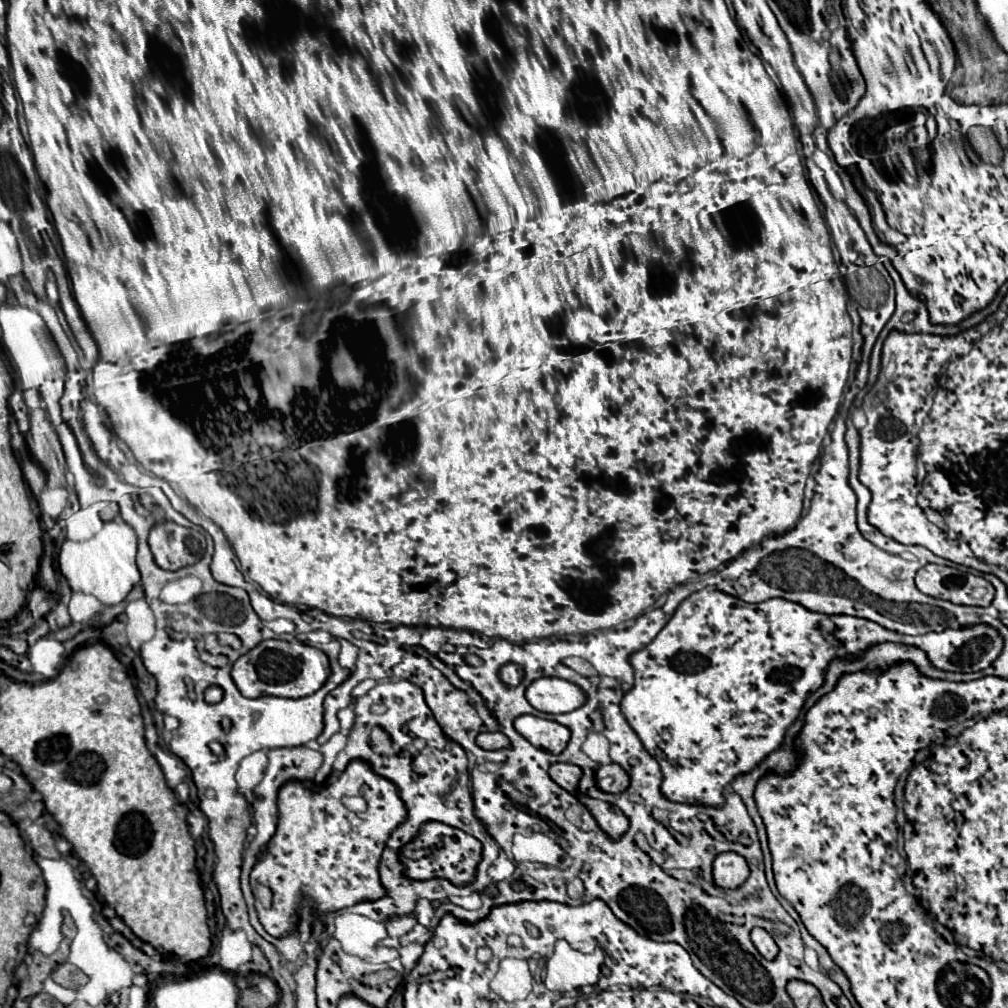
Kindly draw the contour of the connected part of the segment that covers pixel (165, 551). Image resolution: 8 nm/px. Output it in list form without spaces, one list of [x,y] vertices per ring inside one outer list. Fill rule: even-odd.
[[[171,521],[153,525],[147,543],[155,563],[165,571],[177,571],[185,565],[193,565],[205,551],[203,533]]]

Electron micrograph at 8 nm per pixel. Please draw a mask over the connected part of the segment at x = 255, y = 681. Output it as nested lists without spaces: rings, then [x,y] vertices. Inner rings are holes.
[[[267,639],[241,655],[231,669],[233,683],[241,691],[243,697],[255,699],[261,695],[277,695],[277,697],[307,697],[313,695],[329,677],[329,659],[323,651],[297,641],[281,641],[281,639]]]

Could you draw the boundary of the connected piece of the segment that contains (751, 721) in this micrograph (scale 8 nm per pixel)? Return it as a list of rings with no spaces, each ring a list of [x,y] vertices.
[[[701,589],[693,595],[689,595],[673,613],[673,617],[669,619],[669,623],[657,633],[657,637],[645,645],[643,649],[631,653],[629,663],[635,671],[635,683],[633,687],[623,695],[621,699],[621,711],[625,715],[625,719],[629,721],[629,725],[633,727],[633,731],[639,735],[645,751],[655,757],[655,761],[661,767],[663,773],[663,783],[661,783],[661,793],[665,799],[675,801],[675,803],[691,803],[691,805],[709,805],[709,807],[721,807],[725,803],[725,787],[731,785],[739,775],[745,775],[749,771],[753,771],[761,761],[767,759],[767,755],[775,749],[779,749],[783,745],[785,739],[785,731],[791,727],[791,723],[799,717],[805,701],[809,699],[809,695],[819,689],[825,681],[825,669],[829,667],[829,663],[837,657],[833,647],[821,637],[817,623],[823,619],[825,615],[813,613],[809,609],[805,609],[799,603],[787,601],[787,599],[767,599],[763,603],[751,605],[741,601],[739,597],[731,597],[729,593],[723,593],[719,589]]]

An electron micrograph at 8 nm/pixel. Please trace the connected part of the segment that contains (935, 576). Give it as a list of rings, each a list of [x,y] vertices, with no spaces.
[[[925,565],[917,571],[915,577],[917,589],[925,595],[945,599],[957,605],[977,605],[987,607],[993,601],[993,585],[971,573],[963,573],[953,567],[943,565]]]

